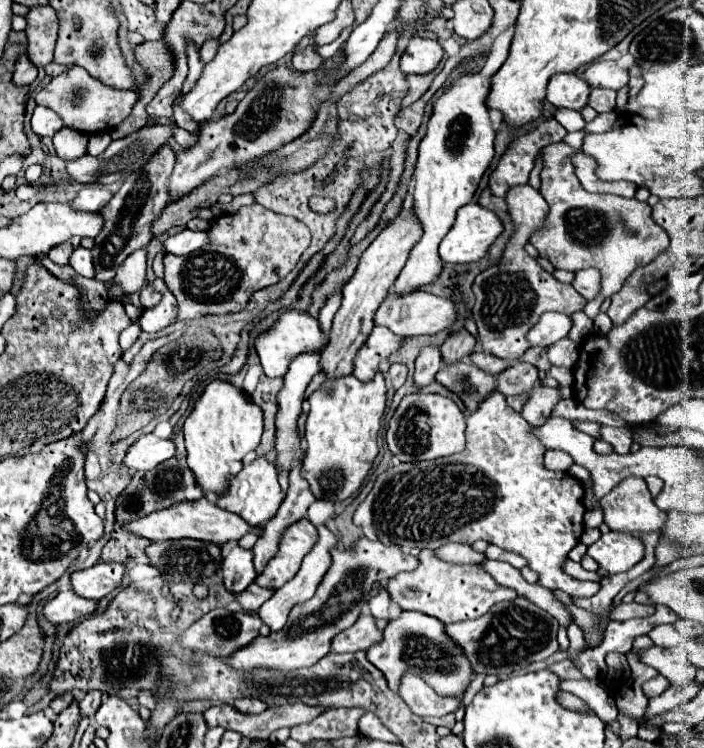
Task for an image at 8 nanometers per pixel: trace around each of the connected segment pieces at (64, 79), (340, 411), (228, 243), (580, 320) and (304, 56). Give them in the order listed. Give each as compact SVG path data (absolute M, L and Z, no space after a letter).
M72 66L56 76L46 88L36 94L36 104L54 110L64 126L78 130L82 134L104 134L116 128L122 120L126 120L140 100L140 94L134 90L116 90L112 86L104 86L96 78L92 78L82 66Z
M352 374L326 380L308 396L308 404L304 478L310 482L316 498L344 500L358 490L378 454L376 438L386 408L384 374L376 374L372 382L360 382Z
M260 204L242 206L234 214L214 218L206 234L208 244L188 256L164 254L164 282L178 300L176 320L244 310L250 296L282 280L310 244L310 230L300 220L276 214Z
M582 310L576 312L576 314L572 316L572 320L574 320L574 326L572 326L572 330L568 332L568 336L570 336L572 340L584 340L588 334L594 332L594 322L592 322L586 314L582 314Z
M306 48L298 54L292 56L292 68L296 72L308 72L308 70L314 70L322 64L322 58L314 52L314 48Z

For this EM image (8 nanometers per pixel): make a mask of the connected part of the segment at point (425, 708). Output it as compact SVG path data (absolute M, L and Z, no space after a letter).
M406 674L402 678L400 696L418 716L444 716L448 712L454 712L458 706L458 700L438 696L422 678L414 674Z

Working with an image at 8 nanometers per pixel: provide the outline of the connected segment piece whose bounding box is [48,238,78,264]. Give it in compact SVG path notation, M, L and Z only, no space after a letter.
M76 238L76 240L68 240L68 242L64 242L64 246L54 246L54 248L48 252L48 256L50 256L50 260L56 262L56 264L68 264L68 256L70 256L70 252L72 252L76 246L78 246L78 238Z

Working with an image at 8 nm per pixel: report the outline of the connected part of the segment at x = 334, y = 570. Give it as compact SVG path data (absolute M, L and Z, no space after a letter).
M360 538L356 542L354 552L346 552L340 548L332 550L332 566L320 582L316 596L292 608L284 630L280 630L278 634L268 634L266 638L256 636L248 646L228 656L228 666L246 674L252 674L252 670L262 668L298 670L314 666L330 652L330 640L358 620L360 606L368 600L368 592L376 580L392 578L404 570L414 570L418 564L418 556L404 554L398 546L384 546L380 540L368 538Z

